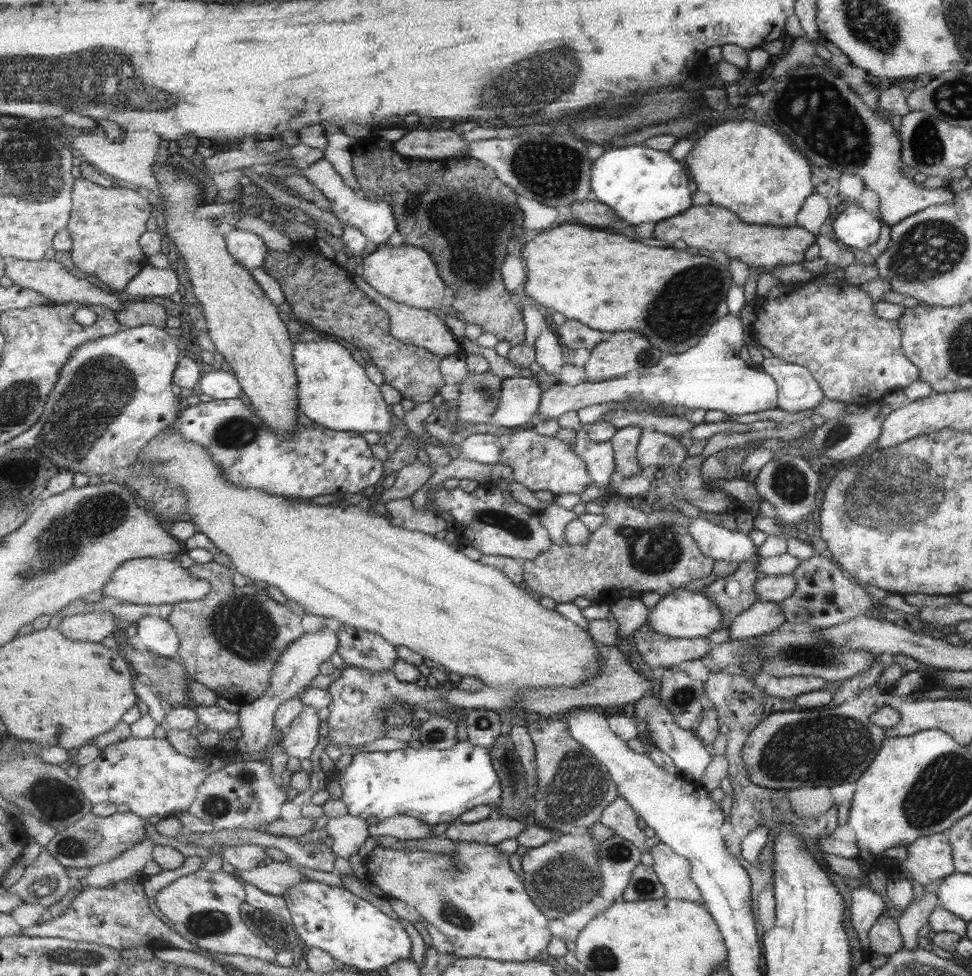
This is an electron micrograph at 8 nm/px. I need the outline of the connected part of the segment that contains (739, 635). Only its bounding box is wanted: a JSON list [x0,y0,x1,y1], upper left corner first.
[729,601,785,640]

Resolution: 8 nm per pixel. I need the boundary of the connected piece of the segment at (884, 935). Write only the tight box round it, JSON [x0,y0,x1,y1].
[868,914,902,956]

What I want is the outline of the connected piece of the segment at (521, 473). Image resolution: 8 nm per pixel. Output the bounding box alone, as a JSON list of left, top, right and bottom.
[500,429,591,496]

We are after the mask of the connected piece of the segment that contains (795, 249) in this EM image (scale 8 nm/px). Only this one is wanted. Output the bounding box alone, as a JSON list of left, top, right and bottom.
[653,205,815,273]

